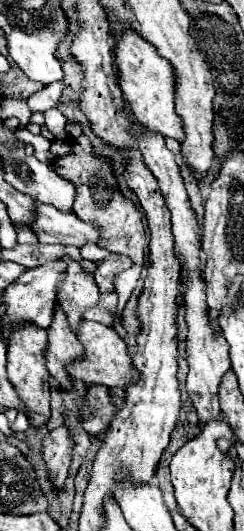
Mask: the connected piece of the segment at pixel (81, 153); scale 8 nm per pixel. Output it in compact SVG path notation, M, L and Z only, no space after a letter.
M80 135L78 139L72 141L72 153L66 157L58 157L54 161L54 171L64 177L66 181L70 181L76 191L76 203L74 203L74 213L86 221L92 223L98 233L98 247L116 253L116 255L128 255L132 259L132 267L126 269L124 273L114 275L114 289L118 295L118 311L116 311L116 319L120 319L122 309L126 305L126 301L132 295L132 289L140 277L140 271L144 267L144 247L146 247L146 229L144 229L144 217L142 213L128 201L124 199L124 195L118 191L116 187L116 177L114 171L110 167L110 163L94 157L92 147L88 143L88 139L84 135Z

